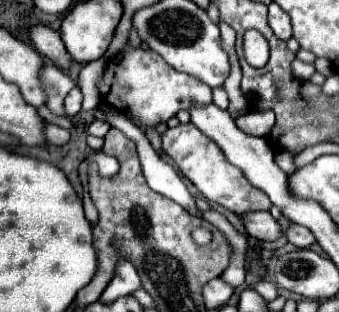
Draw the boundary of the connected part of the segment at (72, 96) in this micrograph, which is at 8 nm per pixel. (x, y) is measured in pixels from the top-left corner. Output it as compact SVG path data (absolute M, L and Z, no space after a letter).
M75 86L75 88L67 94L67 98L65 98L65 112L67 112L69 118L75 116L75 114L81 110L81 100L83 100L81 90Z

